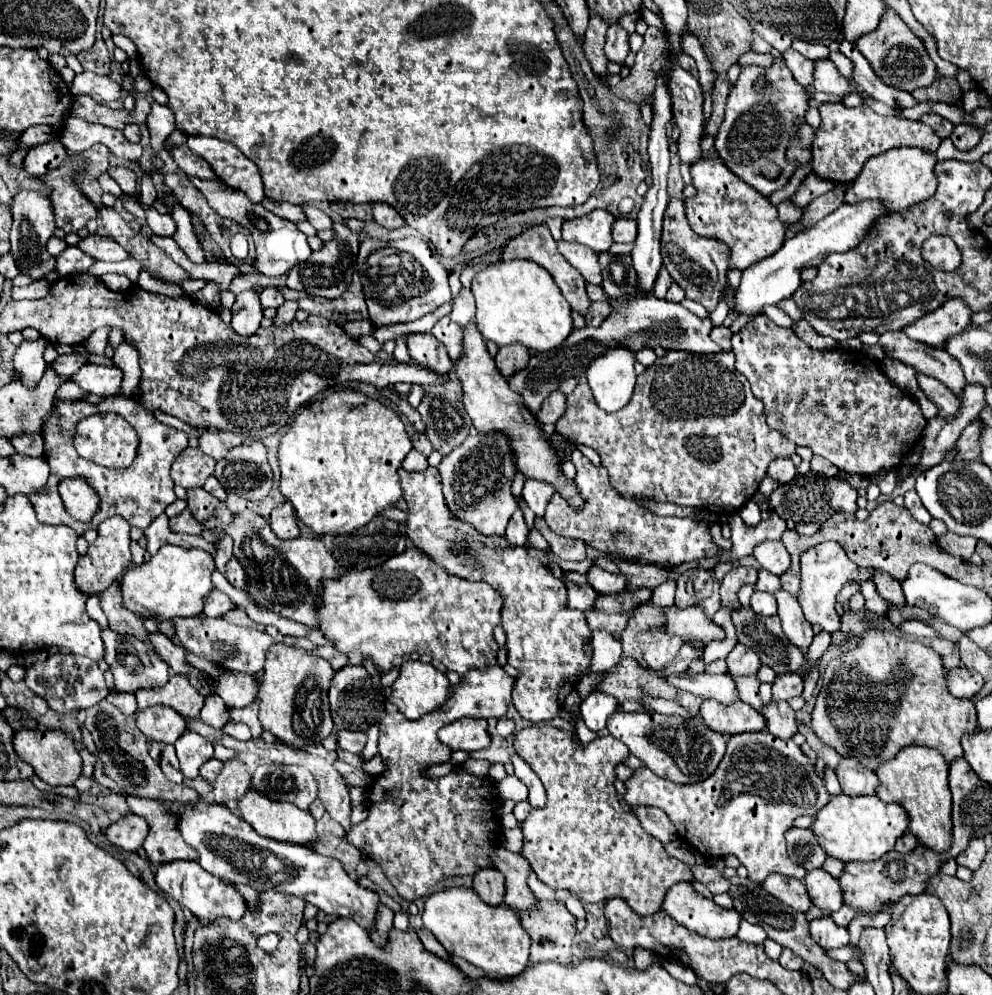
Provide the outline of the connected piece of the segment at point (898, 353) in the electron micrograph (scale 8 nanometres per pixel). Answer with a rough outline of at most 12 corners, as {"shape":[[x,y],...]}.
{"shape":[[882,334],[888,358],[962,392],[964,374],[942,348]]}

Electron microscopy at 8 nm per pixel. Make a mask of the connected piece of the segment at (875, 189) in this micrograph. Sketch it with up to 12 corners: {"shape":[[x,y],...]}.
{"shape":[[894,148],[866,160],[844,202],[904,212],[936,192],[936,158]]}

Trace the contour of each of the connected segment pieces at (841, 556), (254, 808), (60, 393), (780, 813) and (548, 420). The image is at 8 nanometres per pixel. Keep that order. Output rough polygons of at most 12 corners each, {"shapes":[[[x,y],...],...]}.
{"shapes":[[[836,542],[800,556],[798,602],[810,624],[840,630],[846,582],[868,580]],[[252,790],[238,798],[240,816],[260,836],[316,844],[316,820]],[[62,382],[54,400],[66,402],[86,396],[72,382]],[[768,730],[734,734],[716,772],[674,784],[638,768],[624,802],[678,840],[734,854],[752,882],[804,878],[784,832],[830,794]],[[560,390],[544,400],[538,414],[540,424],[556,424],[566,410]]]}

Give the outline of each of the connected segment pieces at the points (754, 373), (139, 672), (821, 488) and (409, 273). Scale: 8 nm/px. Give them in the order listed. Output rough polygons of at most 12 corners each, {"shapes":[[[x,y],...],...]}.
{"shapes":[[[758,314],[732,336],[768,426],[846,474],[898,466],[920,406],[862,350]],[[102,630],[118,692],[162,688],[168,664],[134,636]],[[796,474],[768,502],[784,520],[826,522],[858,510],[856,490]],[[424,238],[360,242],[374,328],[414,322],[452,298]]]}

